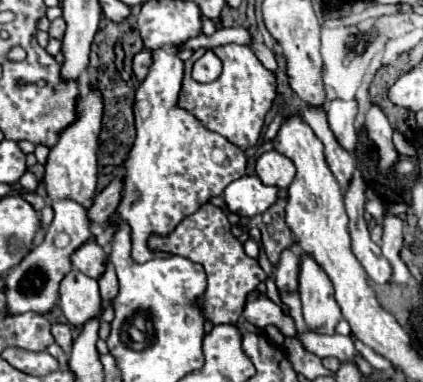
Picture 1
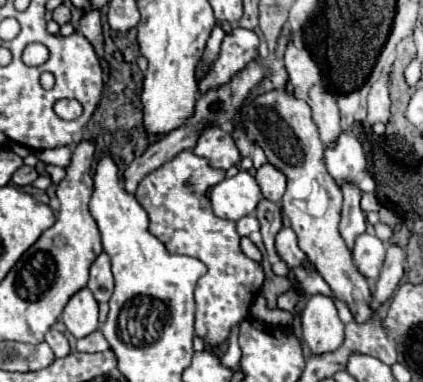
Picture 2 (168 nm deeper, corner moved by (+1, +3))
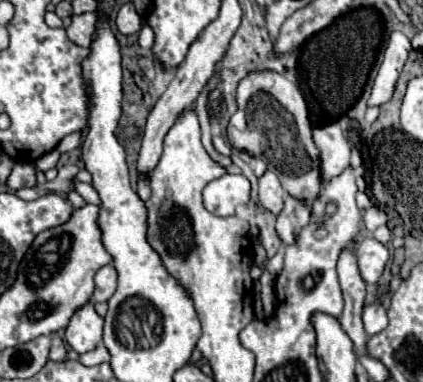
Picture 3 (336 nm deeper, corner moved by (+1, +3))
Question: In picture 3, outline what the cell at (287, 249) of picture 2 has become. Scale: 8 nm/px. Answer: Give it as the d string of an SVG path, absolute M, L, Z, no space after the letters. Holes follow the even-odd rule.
M285 195L285 207L277 215L277 235L285 245L295 245L299 231L309 223L309 207Z

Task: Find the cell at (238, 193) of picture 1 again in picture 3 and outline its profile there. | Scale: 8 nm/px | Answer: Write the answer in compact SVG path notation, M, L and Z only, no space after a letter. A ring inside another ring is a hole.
M223 175L203 189L205 209L217 217L231 217L239 205L249 203L251 183L245 175Z

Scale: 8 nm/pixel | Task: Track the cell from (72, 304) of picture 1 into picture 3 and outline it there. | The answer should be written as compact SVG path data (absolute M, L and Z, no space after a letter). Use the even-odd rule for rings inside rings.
M91 301L73 313L73 317L69 319L69 325L65 329L67 343L77 353L95 349L101 341L101 335L103 335L103 319L97 315Z

